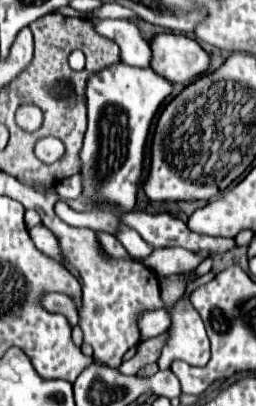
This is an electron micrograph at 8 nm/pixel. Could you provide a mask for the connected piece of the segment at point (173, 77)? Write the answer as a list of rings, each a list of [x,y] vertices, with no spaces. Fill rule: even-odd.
[[[156,34],[150,42],[150,48],[150,68],[170,82],[180,82],[186,86],[208,72],[210,56],[200,48],[196,40],[184,34]]]

